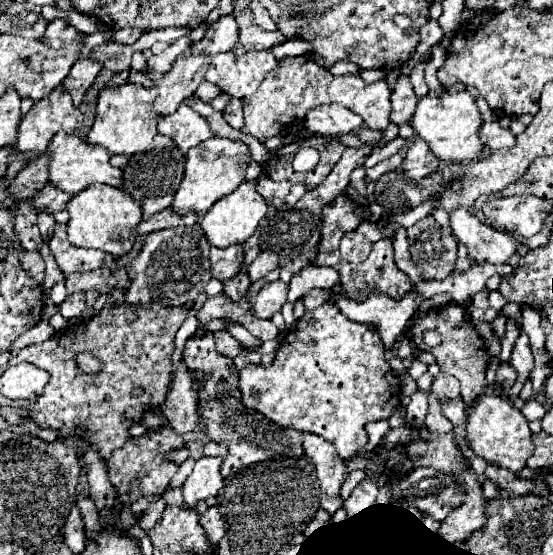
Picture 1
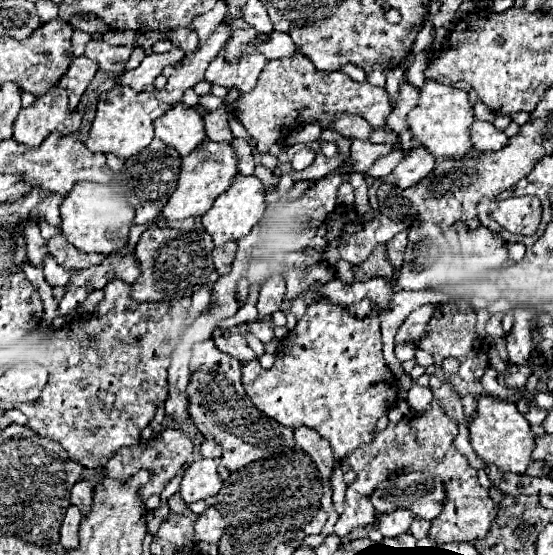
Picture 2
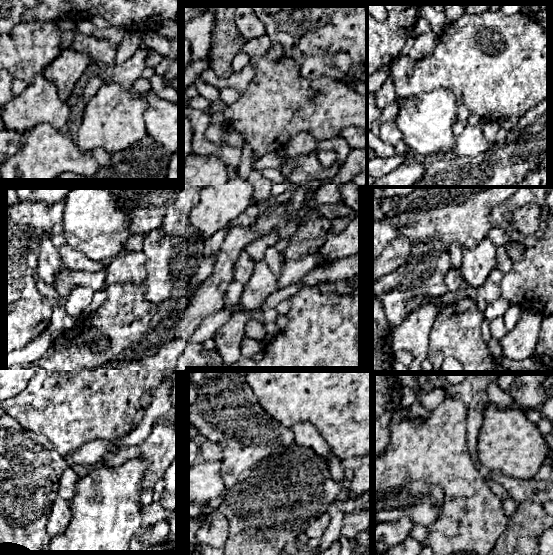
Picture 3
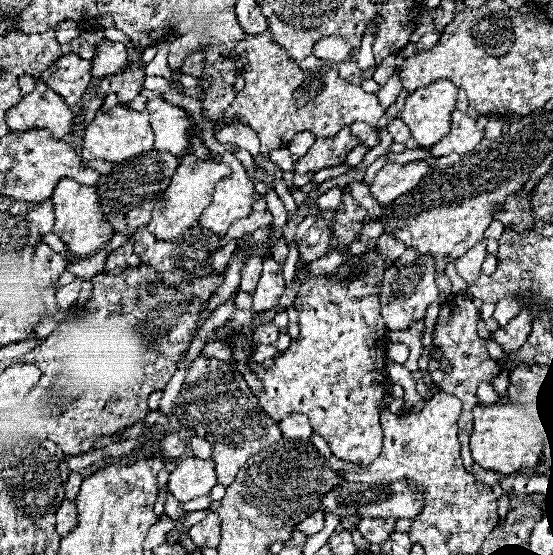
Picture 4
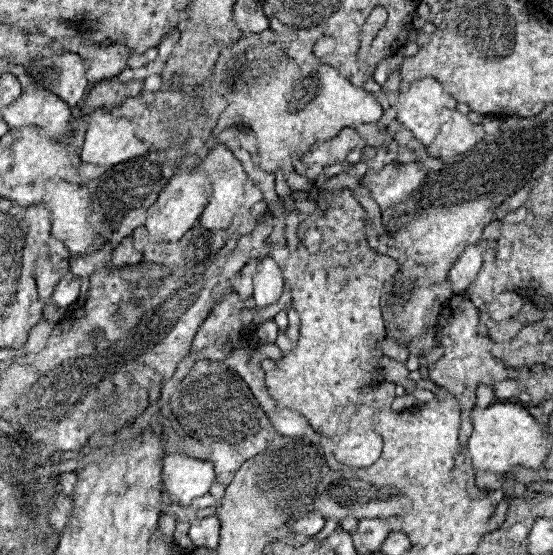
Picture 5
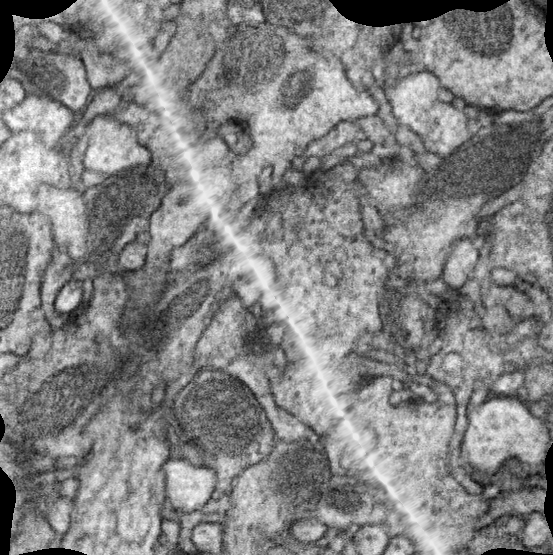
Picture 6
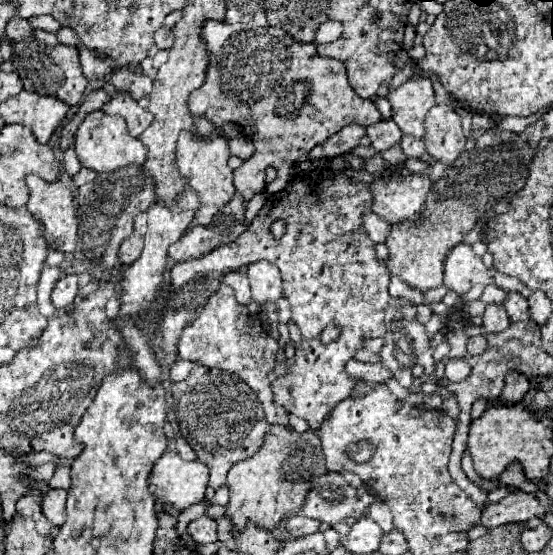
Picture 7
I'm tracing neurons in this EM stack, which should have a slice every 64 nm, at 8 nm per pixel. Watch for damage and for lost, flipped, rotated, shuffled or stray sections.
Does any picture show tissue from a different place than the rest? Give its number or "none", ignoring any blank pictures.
none

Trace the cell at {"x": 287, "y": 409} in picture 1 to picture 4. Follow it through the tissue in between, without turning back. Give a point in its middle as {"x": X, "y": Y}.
{"x": 335, "y": 373}

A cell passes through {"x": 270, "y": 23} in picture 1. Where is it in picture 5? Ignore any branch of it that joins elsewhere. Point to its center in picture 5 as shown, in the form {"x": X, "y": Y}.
{"x": 248, "y": 11}

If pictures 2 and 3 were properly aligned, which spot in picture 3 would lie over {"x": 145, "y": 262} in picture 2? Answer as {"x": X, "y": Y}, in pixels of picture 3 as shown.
{"x": 153, "y": 267}

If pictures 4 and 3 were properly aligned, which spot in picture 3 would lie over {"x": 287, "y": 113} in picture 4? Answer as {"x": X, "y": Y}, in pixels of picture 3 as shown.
{"x": 283, "y": 120}

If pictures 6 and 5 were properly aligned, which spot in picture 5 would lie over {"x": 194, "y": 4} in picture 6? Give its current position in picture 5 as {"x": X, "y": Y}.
{"x": 197, "y": 10}

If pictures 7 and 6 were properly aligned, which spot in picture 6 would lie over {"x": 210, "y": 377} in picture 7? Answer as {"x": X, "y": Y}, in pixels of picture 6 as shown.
{"x": 213, "y": 383}

